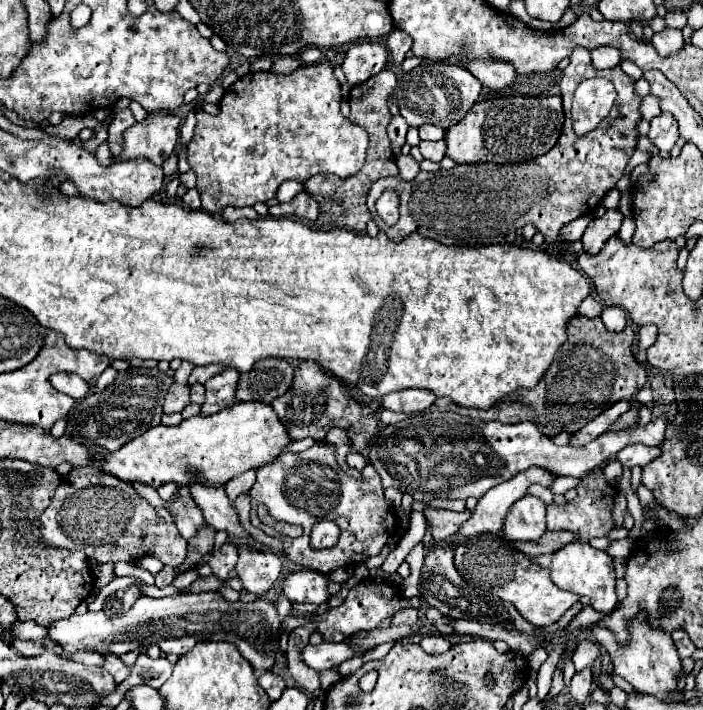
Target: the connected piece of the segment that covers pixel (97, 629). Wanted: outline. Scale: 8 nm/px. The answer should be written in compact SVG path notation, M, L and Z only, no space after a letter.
M177 593L163 599L141 597L129 611L117 617L107 617L103 611L85 615L75 613L69 619L51 623L49 637L61 643L65 653L91 649L113 655L123 655L135 649L147 651L149 645L159 645L163 653L185 655L197 641L227 641L233 643L255 669L269 669L275 663L275 653L279 649L279 629L281 619L277 609L263 597L253 603L229 603L219 593Z

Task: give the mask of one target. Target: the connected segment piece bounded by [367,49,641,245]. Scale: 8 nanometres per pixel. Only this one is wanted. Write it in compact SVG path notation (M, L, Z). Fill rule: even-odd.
M575 49L575 51L571 53L569 59L571 59L571 63L569 63L569 67L563 71L563 77L561 77L561 83L559 83L559 87L561 87L561 99L563 99L563 111L565 111L565 123L563 123L561 137L559 137L557 145L555 145L549 153L545 153L545 155L541 155L541 157L537 157L537 159L519 163L519 165L473 163L473 165L455 165L455 167L451 167L451 169L439 169L439 171L435 171L435 173L425 173L425 171L421 171L421 173L419 173L413 181L409 181L409 183L401 181L399 177L379 179L379 181L373 183L373 187L371 187L371 191L369 191L369 197L367 197L369 213L371 213L371 217L375 219L375 223L379 225L379 229L385 231L385 233L389 233L389 237L393 237L395 241L401 241L401 239L407 237L409 233L419 233L419 235L423 235L423 237L441 241L441 243L445 243L445 245L495 245L495 243L503 243L505 237L507 237L509 233L519 233L519 231L523 229L523 225L531 223L531 225L535 225L535 227L545 235L545 243L553 243L553 241L559 241L559 229L561 229L565 223L569 223L569 221L573 221L573 219L577 219L577 217L581 217L581 215L585 215L585 213L589 213L589 211L593 213L595 207L601 203L603 195L605 195L609 189L613 189L615 183L621 179L621 173L625 173L625 167L627 167L627 163L629 163L629 159L631 159L631 155L633 155L633 151L635 151L635 145L637 145L637 129L635 129L635 127L637 127L637 121L641 119L641 113L639 113L639 103L641 103L641 99L639 99L639 97L635 95L635 91L633 91L633 83L635 83L635 81L633 81L631 77L627 77L627 75L621 71L621 67L613 67L613 69L597 71L597 69L591 65L591 55L589 55L589 51L585 51L585 49ZM593 75L605 75L607 79L611 79L613 85L615 85L615 89L617 89L617 99L615 99L615 105L613 105L611 113L605 117L605 121L601 121L601 125L599 125L595 131L591 131L591 133L585 135L585 137L575 137L575 135L573 135L573 129L571 129L571 115L569 115L569 111L571 111L571 99L573 99L573 91L575 91L575 87L577 87L583 79L589 79L589 77L593 77ZM387 189L395 191L395 193L399 195L399 201L401 201L401 203L399 203L399 221L397 221L395 225L387 225L387 223L377 215L377 211L375 211L375 201L377 201L377 199L381 197L381 193L387 191Z

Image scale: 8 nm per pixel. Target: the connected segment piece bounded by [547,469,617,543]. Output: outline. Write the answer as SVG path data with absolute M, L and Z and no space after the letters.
M595 469L581 481L581 485L577 487L577 497L573 501L569 501L565 507L557 507L555 503L547 507L547 529L549 531L569 531L577 535L577 541L587 541L587 543L595 537L607 537L609 531L613 529L611 505L613 505L615 495L617 495L615 487L611 487L603 479L601 469Z

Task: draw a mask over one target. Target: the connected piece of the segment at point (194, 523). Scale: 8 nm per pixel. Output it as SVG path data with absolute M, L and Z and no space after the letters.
M179 487L179 493L181 493L179 501L171 501L171 505L167 509L175 515L175 525L177 525L179 533L189 541L207 523L205 523L205 517L201 513L199 505L193 501L189 487Z

